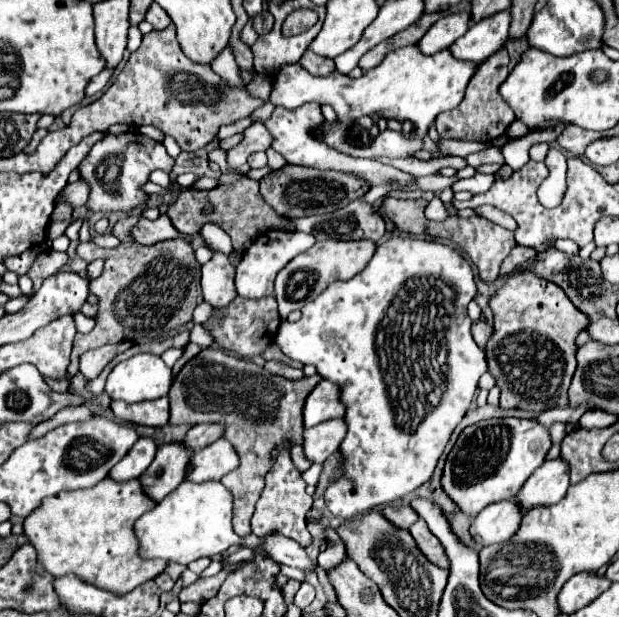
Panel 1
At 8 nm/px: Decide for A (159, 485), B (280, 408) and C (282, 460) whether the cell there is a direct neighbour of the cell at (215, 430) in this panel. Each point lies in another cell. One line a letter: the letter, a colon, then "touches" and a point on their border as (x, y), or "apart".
A: touches (188, 446)
B: touches (213, 422)
C: apart

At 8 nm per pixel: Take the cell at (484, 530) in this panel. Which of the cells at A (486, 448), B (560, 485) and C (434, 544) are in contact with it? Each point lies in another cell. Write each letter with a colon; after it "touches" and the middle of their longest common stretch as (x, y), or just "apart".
A: touches (492, 503)
B: touches (519, 503)
C: apart

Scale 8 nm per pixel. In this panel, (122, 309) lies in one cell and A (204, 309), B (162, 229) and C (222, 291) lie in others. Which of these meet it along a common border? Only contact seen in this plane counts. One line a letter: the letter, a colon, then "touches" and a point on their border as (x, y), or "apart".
A: touches (195, 307)
B: touches (147, 245)
C: touches (200, 283)

